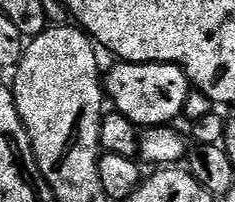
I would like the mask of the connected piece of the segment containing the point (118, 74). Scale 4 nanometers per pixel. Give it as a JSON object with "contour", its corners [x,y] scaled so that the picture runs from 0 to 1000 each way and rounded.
{"contour":[[[506,302],[447,361],[447,480],[481,515],[485,554],[532,569],[583,629],[728,619],[740,579],[779,579],[787,490],[821,450],[809,391],[766,322],[706,322],[681,302],[651,312],[566,312]]]}

